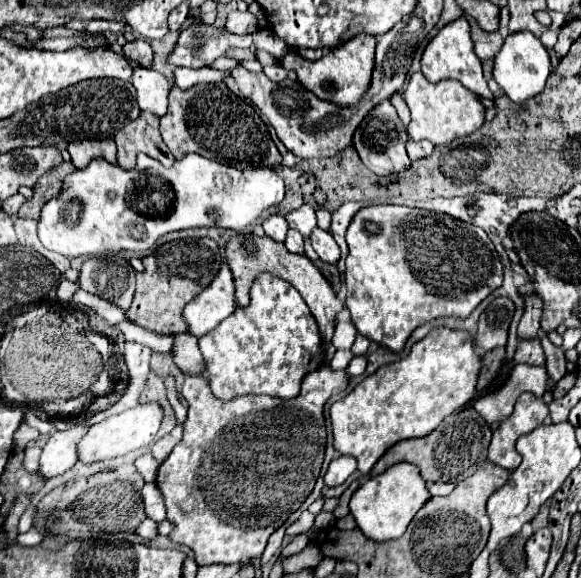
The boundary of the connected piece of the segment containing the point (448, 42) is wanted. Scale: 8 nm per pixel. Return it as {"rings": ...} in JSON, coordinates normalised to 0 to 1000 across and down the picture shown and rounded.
{"rings":[[[799,29],[764,43],[750,64],[733,78],[726,92],[726,126],[740,144],[754,144],[761,137],[785,137],[792,140],[806,157],[819,161],[823,168],[847,171],[847,157],[840,154],[833,133],[830,133],[830,112],[826,102],[816,92],[816,74],[809,67],[809,43]]]}

